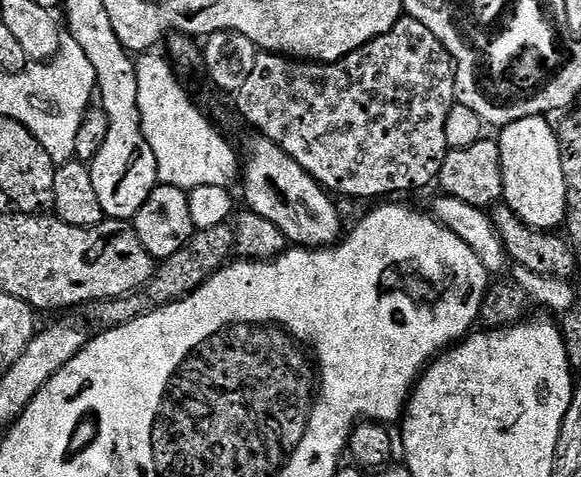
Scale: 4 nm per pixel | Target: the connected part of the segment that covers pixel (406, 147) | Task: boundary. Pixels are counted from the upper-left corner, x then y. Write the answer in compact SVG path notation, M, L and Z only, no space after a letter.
M401 17L397 20L397 24L393 24L393 28L389 32L385 32L381 36L374 38L369 44L365 44L361 48L357 48L349 56L345 56L336 62L309 62L306 60L296 60L286 57L282 54L272 54L270 52L260 52L257 56L257 64L253 64L253 72L249 75L249 80L245 80L245 85L241 87L239 93L234 95L233 102L239 109L239 114L255 129L262 137L273 140L273 144L277 144L282 150L293 160L297 160L297 164L301 164L301 168L305 168L305 172L309 172L309 176L313 176L315 181L323 187L324 190L332 195L340 196L344 194L347 198L379 198L375 200L383 200L386 194L403 194L406 190L423 190L426 186L434 187L439 181L439 173L441 172L441 164L445 164L445 156L449 149L449 112L456 106L454 94L454 78L455 78L455 62L449 56L449 52L445 48L445 44L441 44L441 40L437 40L437 36L433 36L433 32L429 32L429 28L425 28L425 24L421 24L421 20L416 18Z

